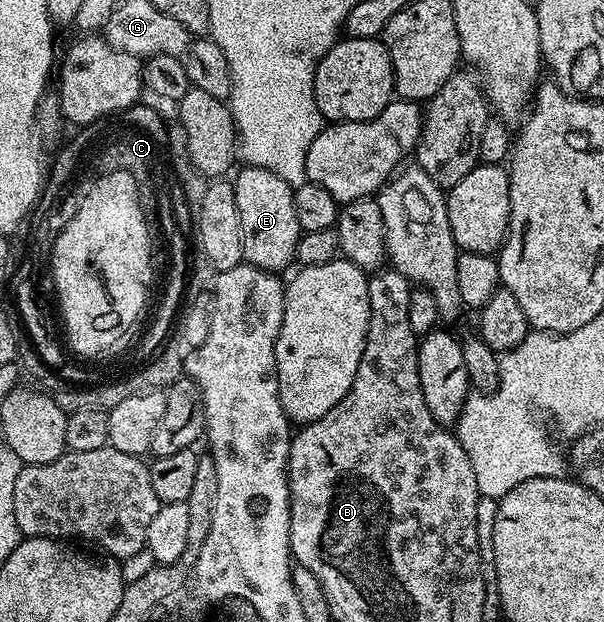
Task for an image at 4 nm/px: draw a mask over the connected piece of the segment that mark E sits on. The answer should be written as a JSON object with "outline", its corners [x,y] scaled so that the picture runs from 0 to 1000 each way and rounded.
{"outline":[[[402,265],[399,272],[384,286],[384,297],[397,347],[402,416],[432,434],[467,437],[478,421],[488,420],[490,392],[503,375],[490,354],[488,301],[464,289],[457,277],[444,277],[444,270]]]}

